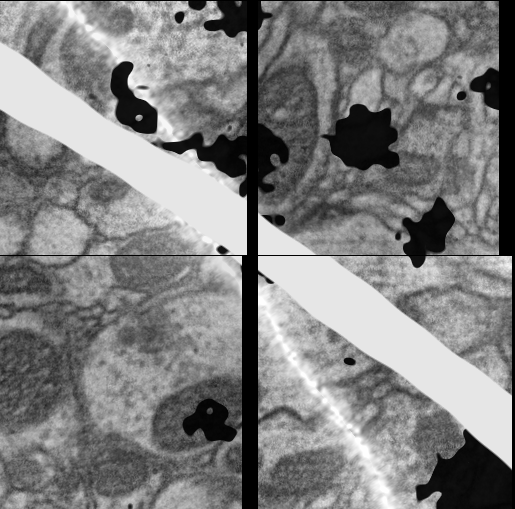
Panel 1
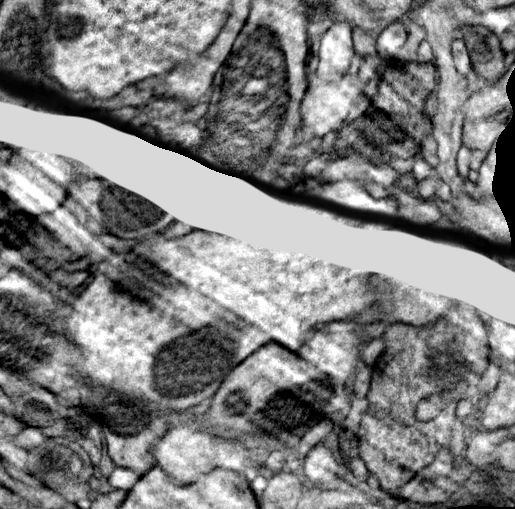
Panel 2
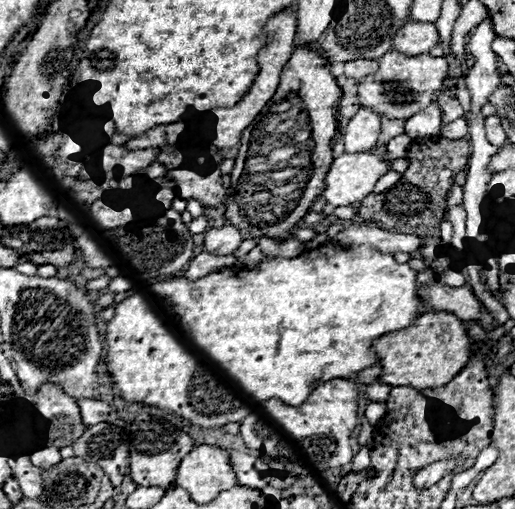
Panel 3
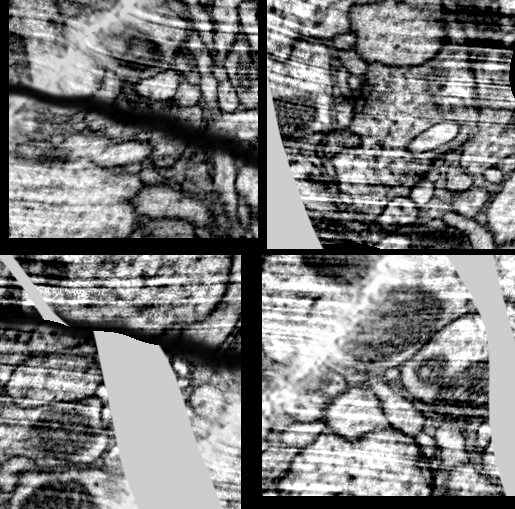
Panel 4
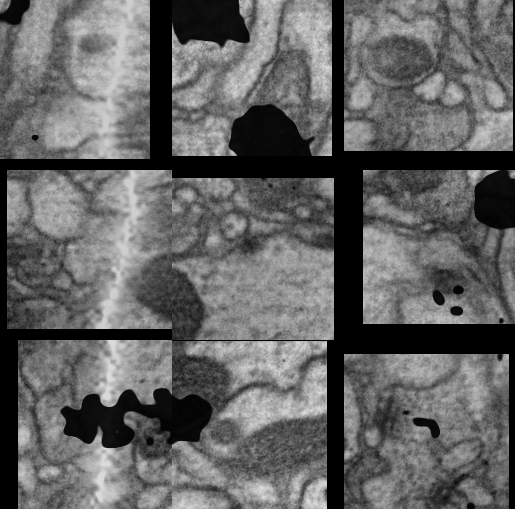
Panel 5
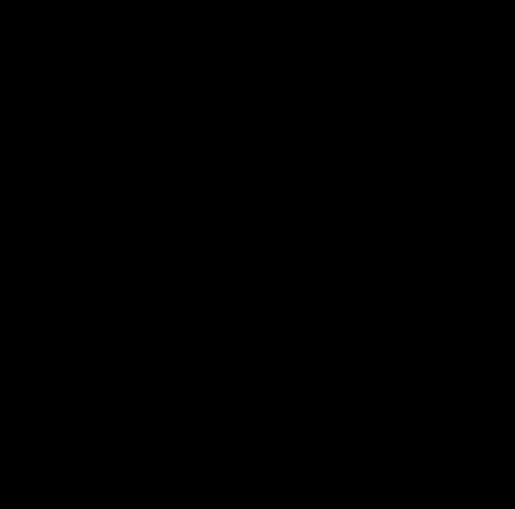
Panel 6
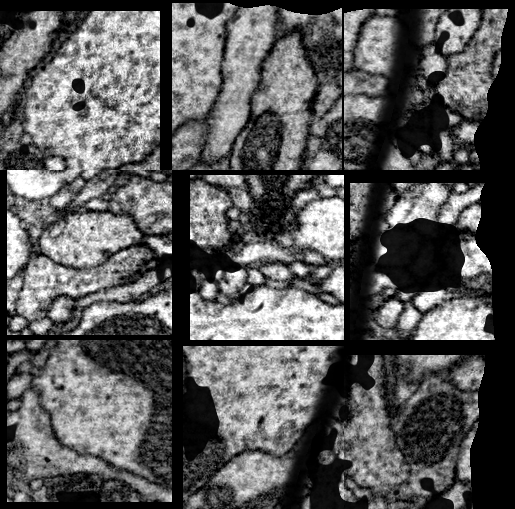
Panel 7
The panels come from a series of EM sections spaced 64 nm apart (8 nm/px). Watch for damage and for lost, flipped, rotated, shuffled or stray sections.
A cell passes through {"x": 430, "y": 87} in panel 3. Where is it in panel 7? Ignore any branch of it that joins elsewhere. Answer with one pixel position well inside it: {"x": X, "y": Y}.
{"x": 366, "y": 134}

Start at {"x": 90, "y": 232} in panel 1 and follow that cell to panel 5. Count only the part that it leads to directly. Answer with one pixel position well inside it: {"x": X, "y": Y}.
{"x": 59, "y": 209}

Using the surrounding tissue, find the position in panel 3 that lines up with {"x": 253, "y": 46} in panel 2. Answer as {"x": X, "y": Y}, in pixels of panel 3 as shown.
{"x": 283, "y": 115}

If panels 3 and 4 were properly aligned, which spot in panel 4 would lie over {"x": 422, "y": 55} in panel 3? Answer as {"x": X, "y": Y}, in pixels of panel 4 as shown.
{"x": 163, "y": 11}

